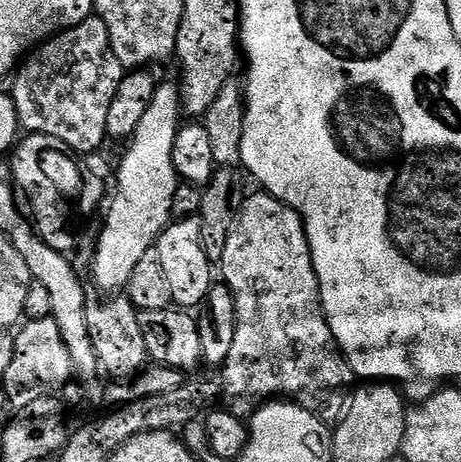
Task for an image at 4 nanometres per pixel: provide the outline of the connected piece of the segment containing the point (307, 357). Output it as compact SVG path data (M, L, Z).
M257 192L237 211L230 227L228 244L220 269L224 284L232 292L236 304L236 340L232 352L220 368L221 401L225 409L246 420L260 406L271 400L285 400L298 406L307 415L315 414L322 422L337 423L346 412L352 393L352 375L346 355L332 336L322 310L320 279L314 270L312 244L306 238L306 227L295 210L278 202L265 192Z

